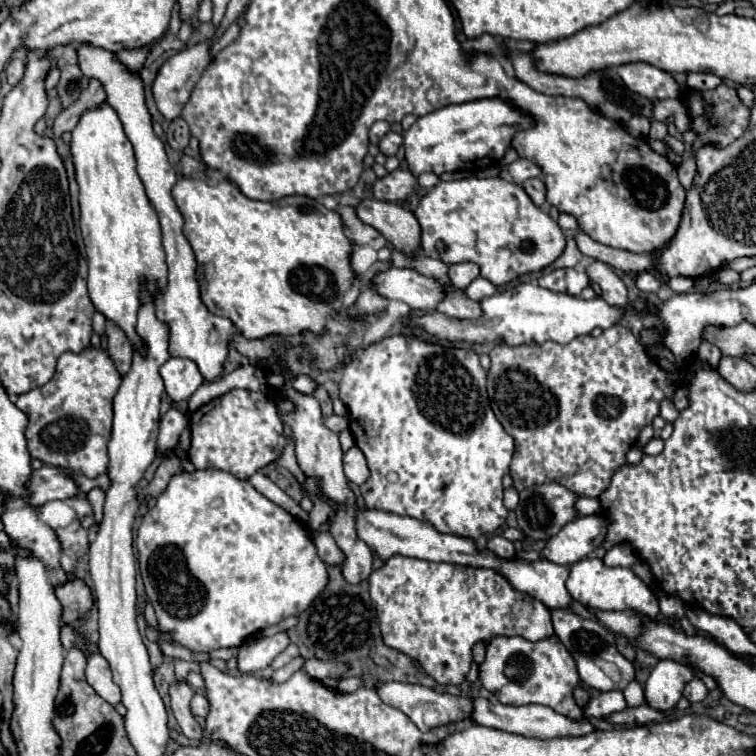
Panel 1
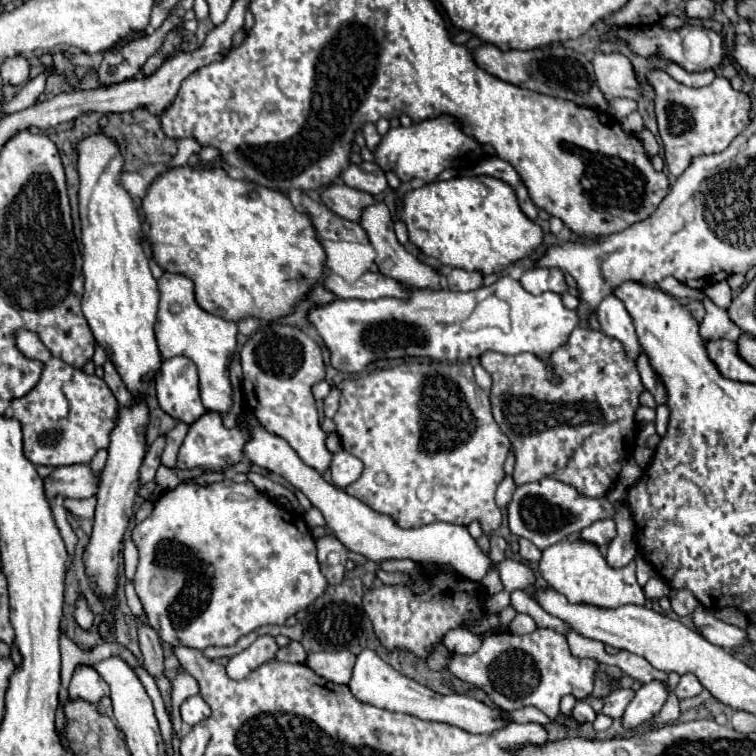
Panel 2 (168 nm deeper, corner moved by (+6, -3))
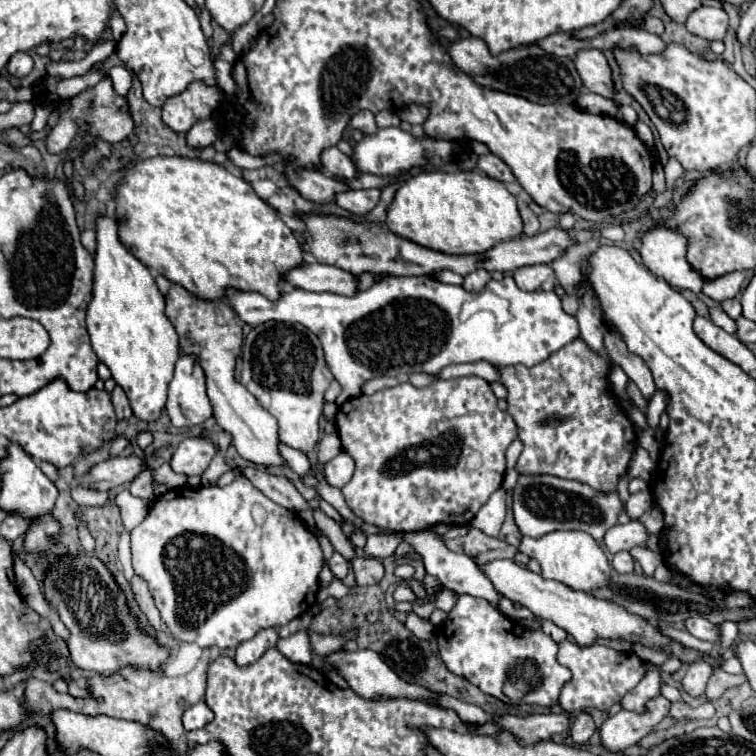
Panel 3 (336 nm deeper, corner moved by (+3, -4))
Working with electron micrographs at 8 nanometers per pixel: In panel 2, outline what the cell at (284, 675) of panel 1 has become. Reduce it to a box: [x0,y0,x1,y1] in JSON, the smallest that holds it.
[276,640,306,662]

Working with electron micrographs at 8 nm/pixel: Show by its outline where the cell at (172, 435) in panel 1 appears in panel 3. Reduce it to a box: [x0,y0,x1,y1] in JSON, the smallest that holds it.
[131,467,155,501]

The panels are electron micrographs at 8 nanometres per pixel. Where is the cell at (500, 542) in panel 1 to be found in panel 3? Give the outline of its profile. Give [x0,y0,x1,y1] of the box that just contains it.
[471,489,505,537]

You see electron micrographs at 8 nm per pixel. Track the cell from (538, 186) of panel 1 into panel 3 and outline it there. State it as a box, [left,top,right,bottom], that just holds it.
[519,203,539,235]

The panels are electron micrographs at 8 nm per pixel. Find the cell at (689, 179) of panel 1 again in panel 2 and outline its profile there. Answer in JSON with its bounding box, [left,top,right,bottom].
[648,68,750,176]

